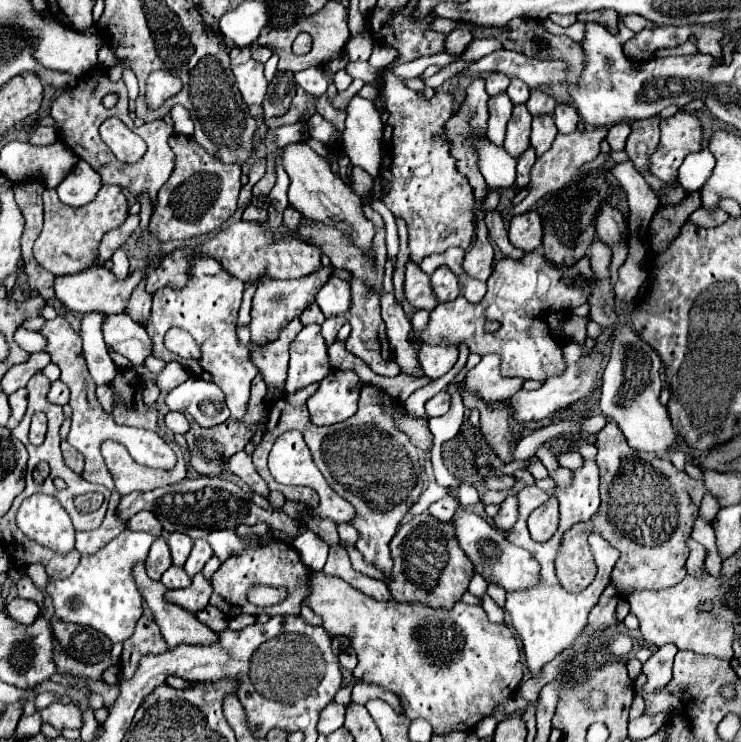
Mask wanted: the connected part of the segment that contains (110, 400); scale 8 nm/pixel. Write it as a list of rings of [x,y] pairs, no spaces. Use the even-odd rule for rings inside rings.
[[[102,385],[96,387],[96,396],[99,400],[103,409],[111,413],[111,410],[114,407],[115,400],[114,400],[114,392],[110,385]]]

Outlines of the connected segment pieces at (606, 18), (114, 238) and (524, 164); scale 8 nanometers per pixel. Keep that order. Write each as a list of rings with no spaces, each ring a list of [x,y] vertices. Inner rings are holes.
[[[603,8],[603,10],[593,10],[593,12],[581,12],[579,14],[581,22],[599,22],[603,26],[609,28],[611,34],[617,34],[617,12],[611,8]]]
[[[135,214],[135,216],[127,216],[127,220],[119,226],[119,228],[115,228],[115,230],[111,230],[107,236],[109,236],[109,242],[111,244],[115,244],[115,246],[121,246],[121,244],[125,244],[125,240],[135,232],[139,228],[139,216]]]
[[[529,146],[519,158],[517,158],[517,182],[515,182],[515,188],[527,188],[529,184],[529,172],[531,172],[531,166],[535,164],[535,150]]]

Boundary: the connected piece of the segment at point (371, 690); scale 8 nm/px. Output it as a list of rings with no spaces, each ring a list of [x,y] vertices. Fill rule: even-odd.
[[[357,682],[357,684],[353,686],[351,702],[355,702],[355,704],[365,704],[367,700],[373,700],[373,698],[385,700],[387,704],[393,706],[393,710],[397,710],[397,714],[403,714],[401,700],[397,700],[397,696],[393,696],[393,692],[385,692],[385,690],[377,688],[377,684],[365,684],[365,682]]]

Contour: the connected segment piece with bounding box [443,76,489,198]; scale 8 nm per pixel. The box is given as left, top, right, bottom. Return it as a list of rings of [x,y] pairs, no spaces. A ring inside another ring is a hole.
[[[481,76],[473,78],[473,82],[469,84],[467,88],[467,98],[465,98],[465,104],[461,106],[461,110],[443,126],[443,134],[451,146],[451,154],[453,158],[457,160],[457,170],[469,180],[469,184],[473,186],[473,194],[475,198],[485,198],[487,196],[487,184],[477,168],[477,156],[469,144],[469,136],[473,132],[485,132],[487,130],[487,100],[489,100],[489,94],[485,92],[485,80]]]

